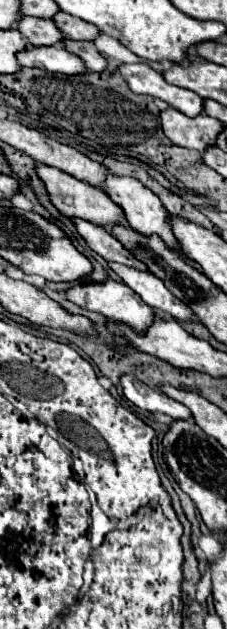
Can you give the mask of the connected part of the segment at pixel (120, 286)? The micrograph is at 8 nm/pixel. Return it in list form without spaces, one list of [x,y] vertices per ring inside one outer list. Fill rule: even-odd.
[[[105,280],[99,284],[79,284],[69,288],[65,296],[85,310],[99,312],[105,318],[123,322],[139,332],[147,330],[147,326],[153,324],[153,308],[145,306],[139,294],[133,294],[133,290],[129,290],[129,286],[123,282]]]

